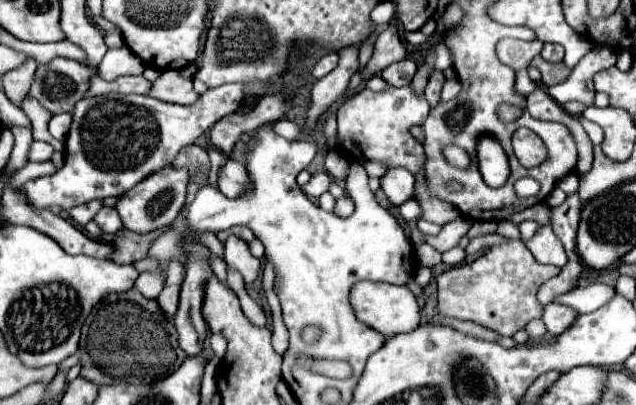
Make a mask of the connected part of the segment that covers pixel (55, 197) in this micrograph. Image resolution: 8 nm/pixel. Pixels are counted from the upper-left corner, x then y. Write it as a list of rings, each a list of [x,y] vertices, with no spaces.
[[[231,83],[231,85],[207,89],[199,97],[199,101],[191,105],[175,105],[175,103],[165,103],[165,101],[151,99],[145,95],[119,95],[119,93],[81,99],[73,109],[71,131],[65,139],[65,145],[67,145],[65,165],[55,175],[27,181],[21,189],[29,205],[33,205],[35,209],[57,205],[63,211],[67,211],[75,205],[81,205],[93,199],[105,199],[111,195],[119,197],[121,193],[127,193],[131,187],[135,187],[139,181],[143,181],[151,173],[171,165],[183,147],[193,145],[211,125],[215,125],[227,113],[235,113],[239,109],[241,99],[243,99],[243,83]]]

